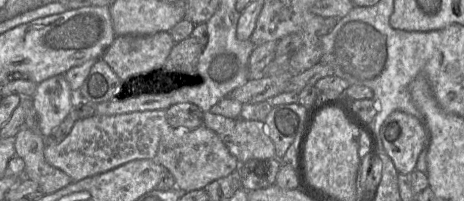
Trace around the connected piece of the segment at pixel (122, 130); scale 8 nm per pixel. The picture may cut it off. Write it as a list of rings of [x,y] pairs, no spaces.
[[[162,109],[78,119],[62,142],[45,146],[44,157],[50,165],[70,176],[72,181],[79,181],[133,160],[155,159],[166,124],[166,110]]]

